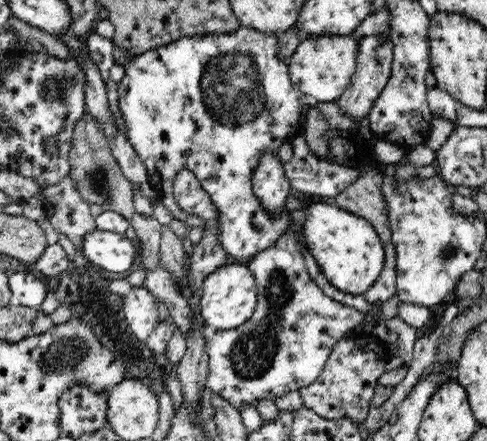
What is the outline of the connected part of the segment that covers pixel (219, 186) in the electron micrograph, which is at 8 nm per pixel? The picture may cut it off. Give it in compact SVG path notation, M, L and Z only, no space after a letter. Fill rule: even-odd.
M239 25L235 31L229 33L197 33L191 37L180 37L177 41L161 45L155 49L147 50L145 53L139 53L132 57L132 60L126 65L124 69L124 77L118 83L119 107L122 111L125 123L127 126L126 136L129 140L129 146L135 150L135 153L141 158L148 171L150 184L154 187L156 197L169 210L171 217L183 221L188 227L188 234L186 239L188 245L195 245L204 238L206 232L206 219L199 217L193 213L185 211L174 197L174 179L176 175L183 170L193 172L193 175L199 180L201 187L209 194L213 205L217 208L217 240L221 244L221 248L225 250L225 254L229 255L233 260L246 259L253 257L260 251L271 247L289 227L289 215L281 216L280 218L271 218L263 208L257 196L254 194L252 188L252 175L256 165L260 162L261 156L265 152L277 153L279 147L291 140L294 137L303 135L303 123L305 120L306 111L311 106L310 98L304 94L291 80L289 76L289 59L287 57L279 56L279 33L265 33L264 31L257 31L252 27L245 27Z

